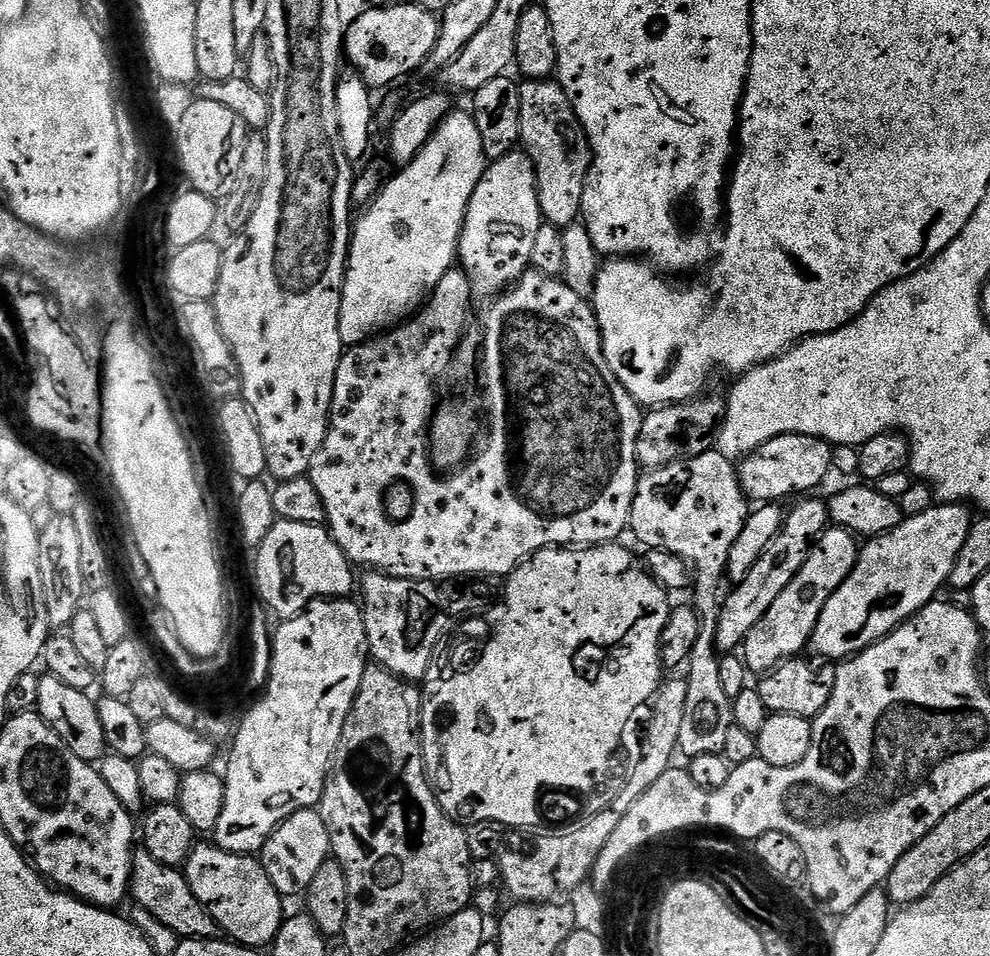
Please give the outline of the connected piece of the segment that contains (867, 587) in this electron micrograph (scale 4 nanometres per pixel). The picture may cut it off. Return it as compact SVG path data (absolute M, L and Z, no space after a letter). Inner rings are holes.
M940 502L922 514L901 519L900 525L894 531L884 536L871 537L861 547L860 557L846 582L842 582L842 586L838 586L838 590L834 590L834 594L826 602L810 641L811 651L816 651L828 660L843 662L883 640L912 616L917 616L928 604L933 603L939 597L936 595L939 594L940 587L951 581L954 562L958 554L962 554L962 546L966 546L966 538L972 529L973 517L968 516L964 508L967 507L960 502Z

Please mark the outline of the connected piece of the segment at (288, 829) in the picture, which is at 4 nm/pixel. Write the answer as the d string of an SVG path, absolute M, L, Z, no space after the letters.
M311 808L286 818L268 837L264 849L259 853L258 859L263 864L270 882L280 891L281 897L296 896L307 893L310 882L314 882L314 874L322 862L330 858L330 834L326 830L326 822L322 822L319 811Z

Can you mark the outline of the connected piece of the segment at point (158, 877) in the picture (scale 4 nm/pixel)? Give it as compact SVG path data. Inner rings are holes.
M146 850L137 851L132 859L130 896L133 901L136 899L139 907L149 911L185 940L211 940L217 935L216 919L208 913L206 906L202 906L202 902L198 902L183 871L180 868L167 868Z

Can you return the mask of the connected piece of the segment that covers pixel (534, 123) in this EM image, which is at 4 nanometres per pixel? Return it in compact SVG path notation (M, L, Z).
M555 79L524 80L520 93L520 144L536 166L540 215L547 223L565 230L582 216L584 192L592 174L592 147L572 99Z

